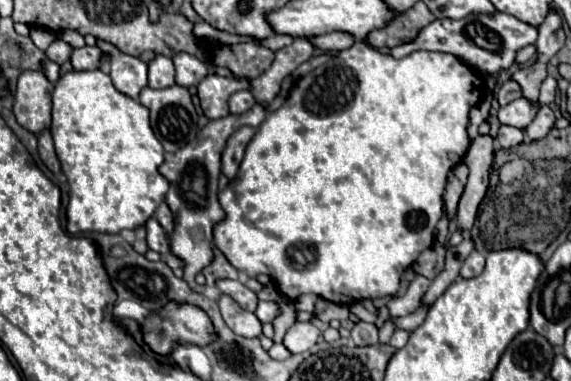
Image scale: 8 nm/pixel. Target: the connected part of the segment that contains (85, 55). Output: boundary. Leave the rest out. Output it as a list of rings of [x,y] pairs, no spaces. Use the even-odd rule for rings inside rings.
[[[79,47],[79,49],[73,49],[73,69],[75,71],[83,71],[83,69],[97,69],[101,65],[101,49],[99,47]]]

